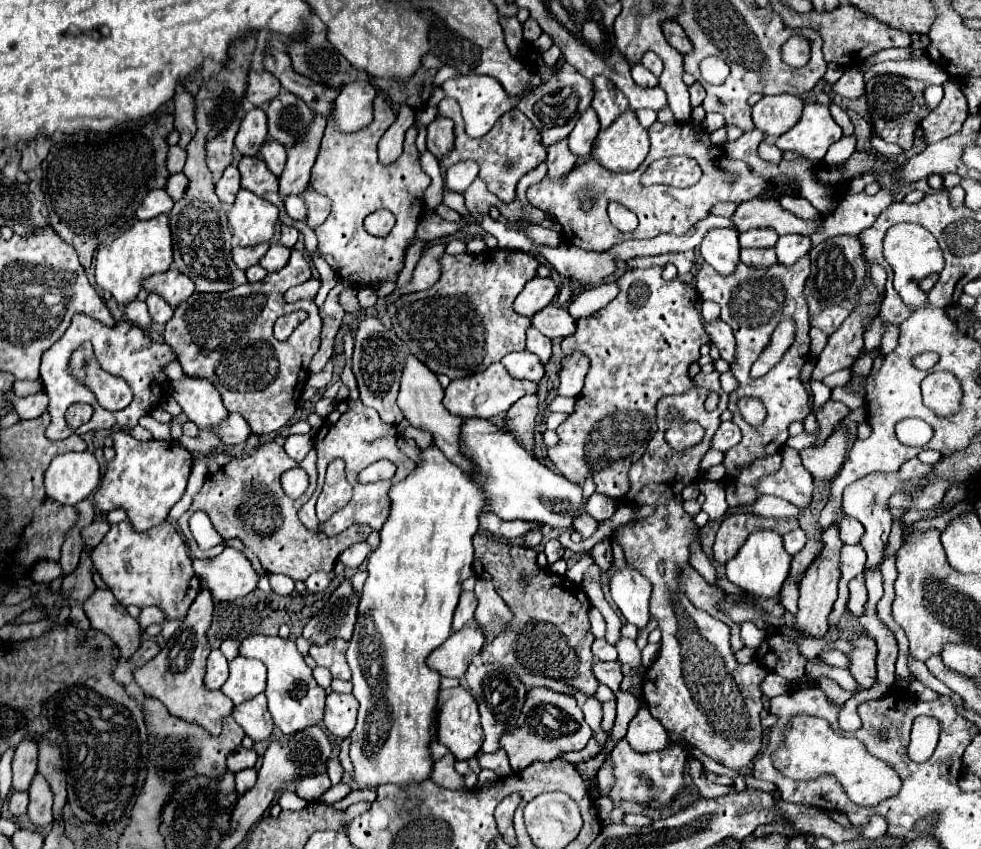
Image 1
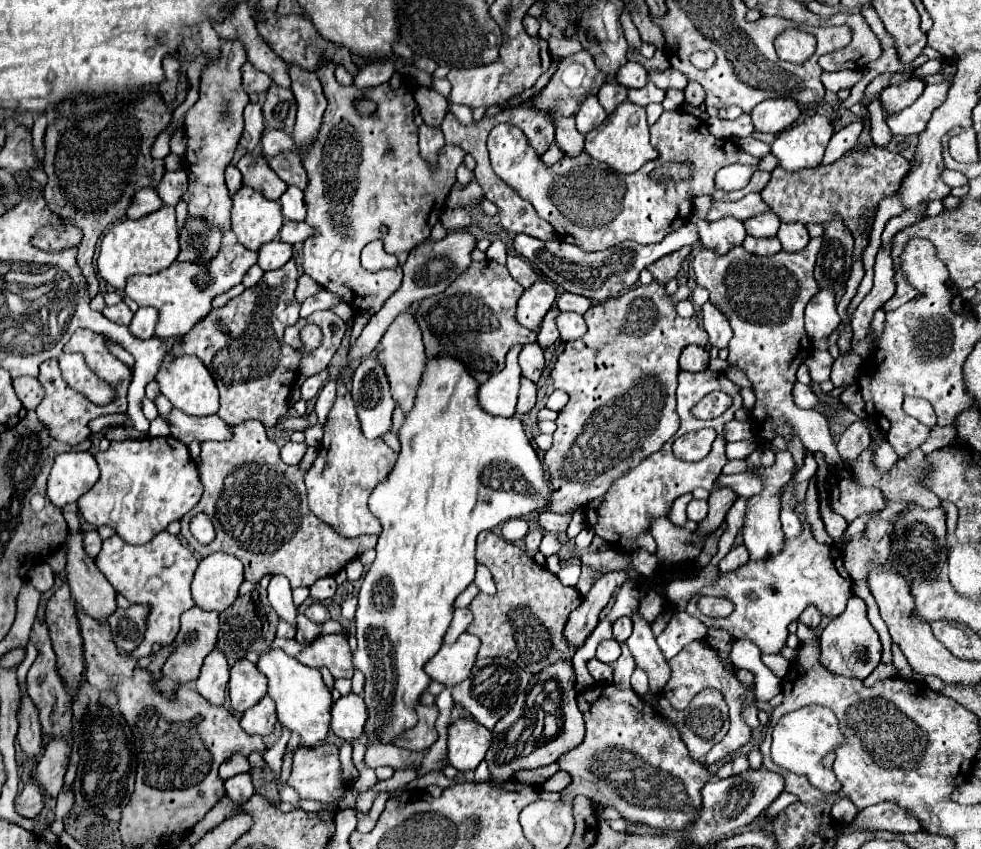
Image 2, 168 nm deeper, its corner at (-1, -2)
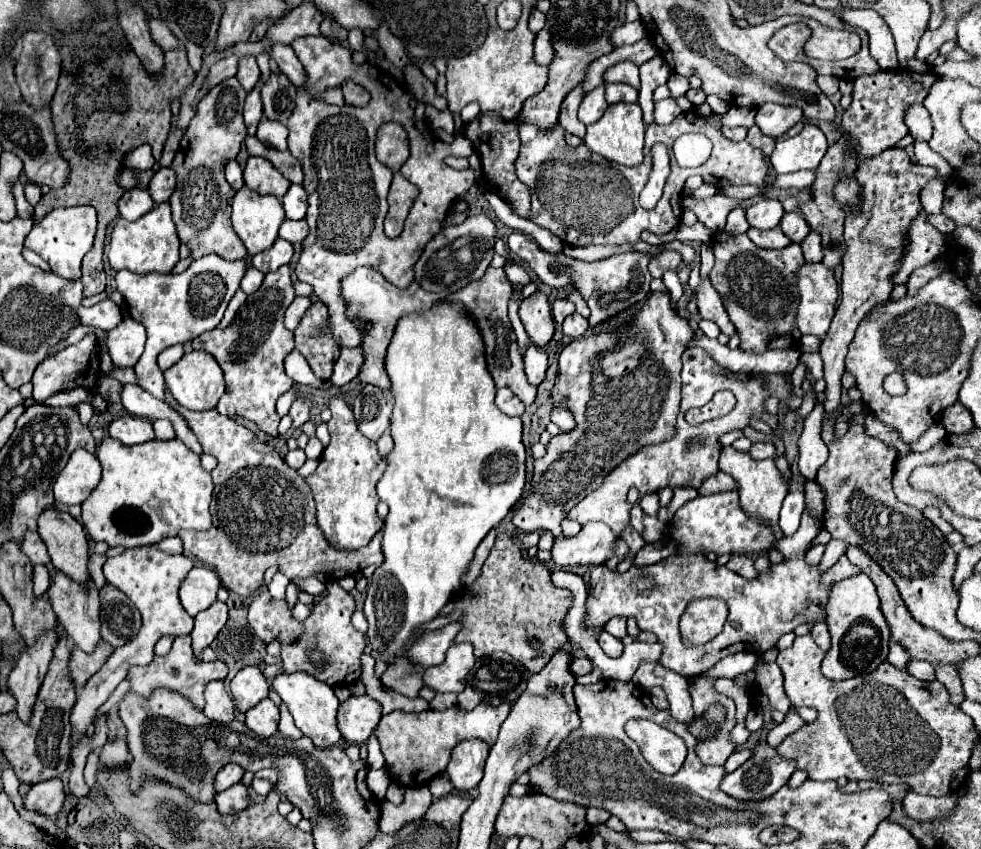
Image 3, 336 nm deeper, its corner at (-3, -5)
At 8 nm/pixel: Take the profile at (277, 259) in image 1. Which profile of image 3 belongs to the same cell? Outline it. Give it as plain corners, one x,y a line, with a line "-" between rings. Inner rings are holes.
278,238
268,250
262,250
260,254
256,254
256,256
252,258
252,266
258,268
258,270
264,272
264,274
276,272
280,266
284,266
284,264
290,262
292,254
294,254
292,244

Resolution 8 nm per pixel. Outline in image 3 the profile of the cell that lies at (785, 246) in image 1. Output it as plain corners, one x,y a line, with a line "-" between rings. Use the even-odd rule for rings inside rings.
788,212
782,216
780,220
780,228
782,232
796,244
800,244
808,234
810,234
810,228
808,228
808,222
802,218
802,214
798,212

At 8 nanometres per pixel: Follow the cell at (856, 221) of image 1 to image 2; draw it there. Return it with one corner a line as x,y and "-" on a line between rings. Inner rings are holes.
822,237
812,239
806,249
798,253
780,251
776,255
752,255
742,245
732,247
726,255
718,255
712,249
702,249
692,259
692,267
696,281
710,291
710,301
714,301
714,305
718,305
718,309
726,315
734,331
734,337
728,345
728,363
742,369
754,383
754,419
758,423
756,433
760,443
766,445
776,437
772,433
776,425
792,423
796,435
808,445
808,451
824,451
828,465
832,469
840,469
842,461
828,431
826,417
818,411
800,409
792,399
796,371
802,363
802,357
812,351
810,339
804,331
804,307
814,293
818,293
818,285
814,281
814,263
820,243

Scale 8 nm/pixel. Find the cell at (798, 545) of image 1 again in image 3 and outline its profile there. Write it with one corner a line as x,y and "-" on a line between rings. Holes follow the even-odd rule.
788,492
780,510
780,528
784,536
790,536
798,530
802,510
804,510
804,492

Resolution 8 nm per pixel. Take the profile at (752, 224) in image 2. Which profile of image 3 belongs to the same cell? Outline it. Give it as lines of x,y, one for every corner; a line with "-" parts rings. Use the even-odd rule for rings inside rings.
758,200
746,210
746,220
752,228
760,230
772,230
778,228
780,220
784,216
782,204
778,200

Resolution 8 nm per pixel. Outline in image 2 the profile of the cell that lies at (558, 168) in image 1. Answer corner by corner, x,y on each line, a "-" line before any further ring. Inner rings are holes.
562,117
556,121
556,143
566,155
578,155
584,151
584,137
574,125
574,117

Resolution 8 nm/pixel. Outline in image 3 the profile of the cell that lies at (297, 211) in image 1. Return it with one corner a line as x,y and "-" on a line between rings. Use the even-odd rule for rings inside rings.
292,184
288,188
288,192
282,196
282,206
284,206
288,220
302,220
306,216
306,208
308,208
304,188
298,184

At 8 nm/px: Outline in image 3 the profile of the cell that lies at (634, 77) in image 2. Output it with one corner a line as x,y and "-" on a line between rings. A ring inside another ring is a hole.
620,62
612,68
606,70
604,74
606,82
622,82
622,84
630,84
634,88
640,88
640,74
638,74
638,66
632,62

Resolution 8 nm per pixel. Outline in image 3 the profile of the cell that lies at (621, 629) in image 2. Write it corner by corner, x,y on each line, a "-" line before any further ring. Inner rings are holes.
612,618
612,620
604,626
604,630
610,632
612,636
616,636
616,638
624,638
624,636
628,636
626,620
624,620
624,618

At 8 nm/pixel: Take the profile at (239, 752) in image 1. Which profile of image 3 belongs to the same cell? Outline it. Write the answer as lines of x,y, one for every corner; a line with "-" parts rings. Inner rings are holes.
234,762
226,764
226,766
216,774
216,780
214,780
216,792
222,792
222,790
226,790
228,786
240,782
242,776
244,776
244,768
240,768
240,766
234,764

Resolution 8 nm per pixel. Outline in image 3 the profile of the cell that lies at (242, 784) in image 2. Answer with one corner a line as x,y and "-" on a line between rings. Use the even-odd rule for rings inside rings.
242,782
232,784
230,788
226,788
226,790
216,794
216,804
218,804
218,812
220,814
232,814
232,812
244,810
250,804
248,788

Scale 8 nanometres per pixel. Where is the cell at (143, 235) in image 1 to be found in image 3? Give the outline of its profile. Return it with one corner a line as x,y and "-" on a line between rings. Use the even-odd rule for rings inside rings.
162,202
156,204
156,208
148,214
144,214
142,218
138,218
136,222
118,218
118,222
114,224
112,236
110,236
110,250
108,250
108,264
112,270
130,270
134,274
170,274
172,268
176,266
176,262
180,260
178,256
178,234
176,234
176,226
172,222
172,212
170,212
170,204

